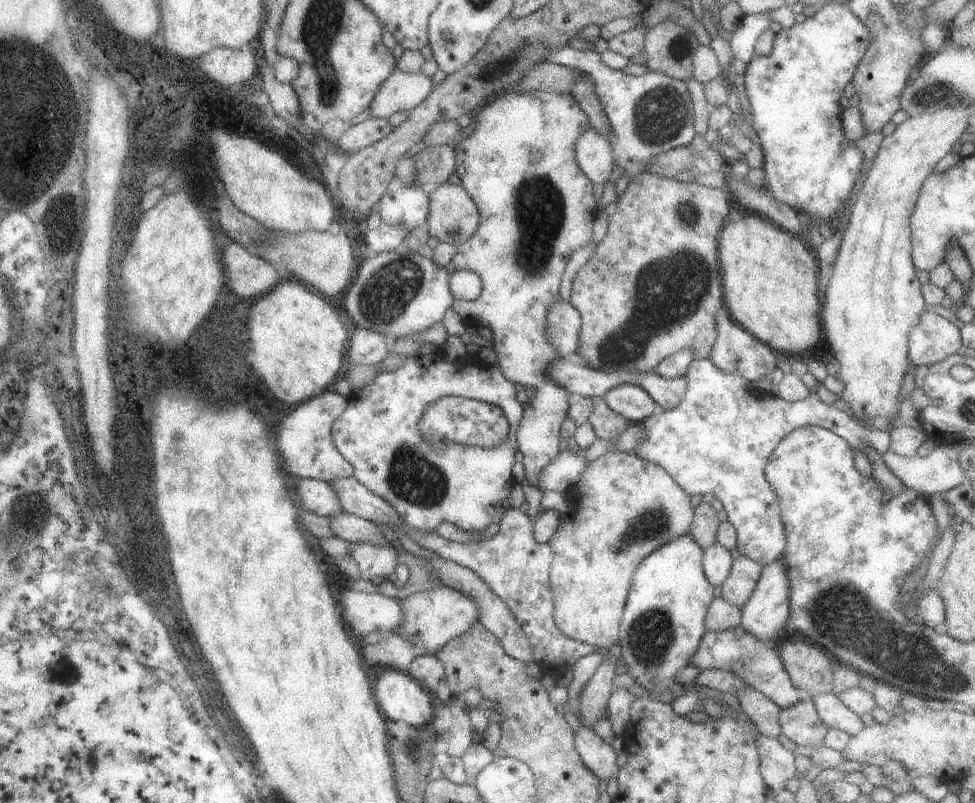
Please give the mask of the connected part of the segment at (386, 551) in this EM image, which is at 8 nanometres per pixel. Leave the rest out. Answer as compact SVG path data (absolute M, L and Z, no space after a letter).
M350 544L348 547L352 552L351 557L356 561L360 578L366 582L375 582L389 579L400 562L399 548L392 544L372 546L372 544Z

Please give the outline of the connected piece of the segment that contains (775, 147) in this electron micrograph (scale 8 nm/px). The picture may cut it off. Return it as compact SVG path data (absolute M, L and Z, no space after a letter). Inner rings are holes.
M830 2L817 8L816 14L806 17L804 22L787 29L780 28L773 38L770 54L753 54L740 82L740 88L745 90L750 102L754 130L762 146L766 190L772 194L774 200L818 223L830 220L842 208L855 186L864 162L862 149L850 144L844 135L841 116L843 111L838 102L870 42L870 28L850 12L848 5Z

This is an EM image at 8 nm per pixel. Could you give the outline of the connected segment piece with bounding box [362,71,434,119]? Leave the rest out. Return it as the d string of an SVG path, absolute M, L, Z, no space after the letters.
M395 71L378 88L378 94L362 117L389 118L399 110L411 110L418 106L434 89L432 78L421 72L408 74Z

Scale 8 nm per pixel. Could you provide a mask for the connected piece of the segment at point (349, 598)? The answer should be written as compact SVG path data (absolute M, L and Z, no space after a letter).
M350 589L342 593L342 614L355 639L376 630L385 636L404 622L399 600Z

